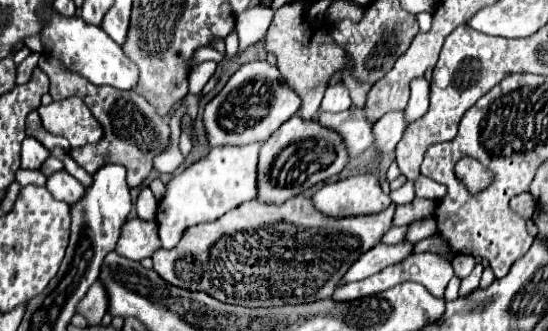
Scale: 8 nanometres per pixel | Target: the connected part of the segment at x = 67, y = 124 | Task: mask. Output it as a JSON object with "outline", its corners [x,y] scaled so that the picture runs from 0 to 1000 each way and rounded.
{"outline":[[[122,296],[71,320],[71,356],[78,387],[100,411],[119,411],[130,447],[173,435],[184,423],[184,381],[170,363],[162,326],[144,296]]]}

